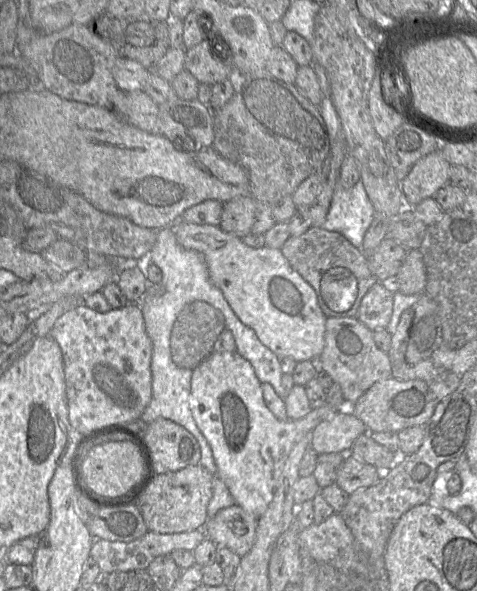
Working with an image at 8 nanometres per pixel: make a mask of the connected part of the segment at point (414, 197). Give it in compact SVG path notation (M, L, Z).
M439 150L417 161L401 181L401 191L406 204L416 206L426 198L433 198L435 193L449 182L450 167L451 164Z

